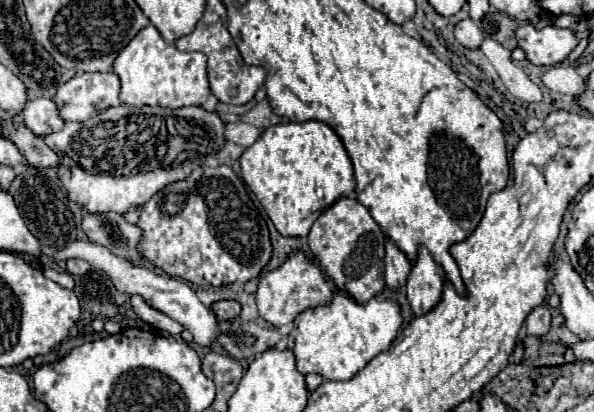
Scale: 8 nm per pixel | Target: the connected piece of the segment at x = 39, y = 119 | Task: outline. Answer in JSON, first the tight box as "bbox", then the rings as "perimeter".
{"bbox":[20,98,64,136],"perimeter":[[[46,98],[28,100],[20,112],[20,118],[38,136],[48,132],[58,132],[64,126],[64,120],[60,120],[56,112],[56,104]]]}

